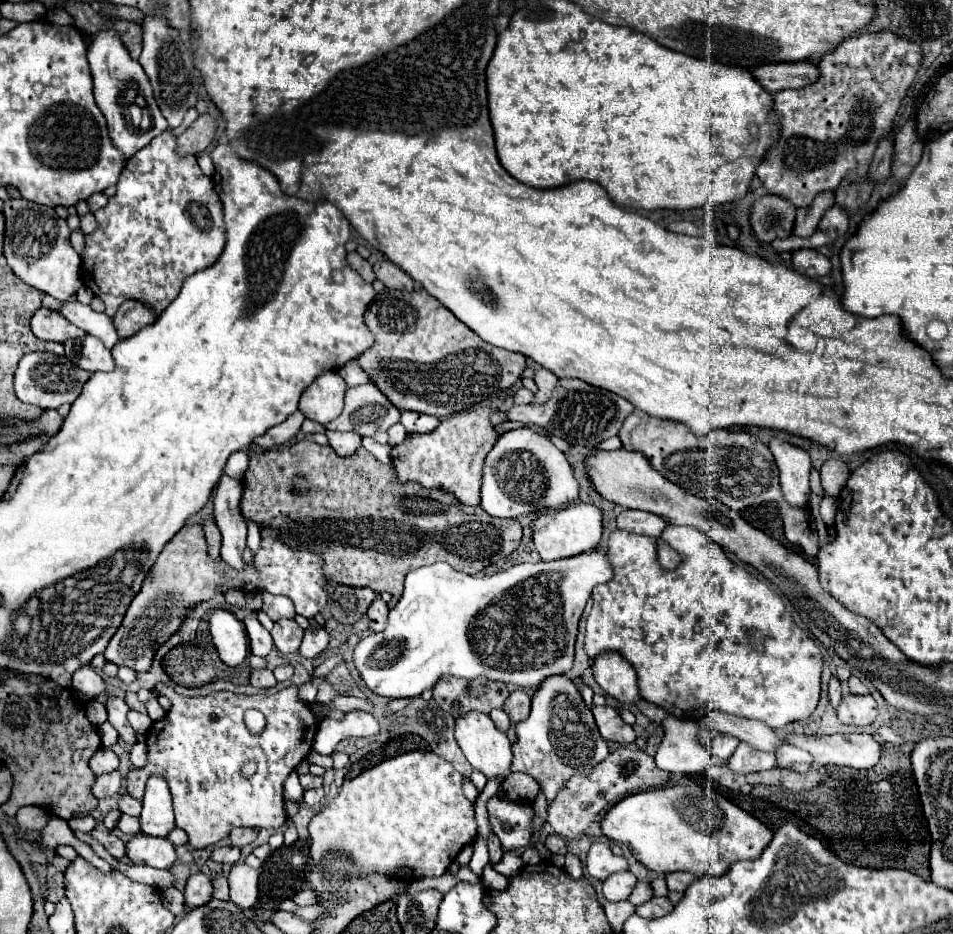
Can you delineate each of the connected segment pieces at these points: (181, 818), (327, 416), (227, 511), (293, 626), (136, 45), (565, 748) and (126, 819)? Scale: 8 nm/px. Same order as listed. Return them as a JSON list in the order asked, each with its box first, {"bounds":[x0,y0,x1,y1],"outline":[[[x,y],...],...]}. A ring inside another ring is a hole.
[{"bounds":[126,684,318,848],"outline":[[[158,684],[158,686],[156,686],[156,692],[158,692],[158,694],[164,694],[164,696],[172,702],[172,708],[170,708],[168,716],[164,716],[162,720],[158,720],[158,722],[154,722],[154,724],[150,726],[150,730],[148,730],[148,734],[146,734],[148,764],[146,764],[146,768],[132,768],[132,770],[130,770],[130,774],[126,776],[126,780],[128,780],[128,794],[140,800],[140,798],[142,798],[142,788],[144,788],[148,776],[162,776],[162,778],[168,782],[170,792],[172,792],[174,814],[176,814],[176,826],[182,828],[182,830],[188,834],[188,842],[190,842],[192,848],[206,848],[206,846],[210,846],[210,844],[214,844],[214,842],[226,838],[226,836],[230,834],[230,830],[236,828],[236,826],[254,828],[254,830],[262,830],[262,828],[274,828],[274,830],[278,830],[278,828],[282,828],[284,822],[286,822],[286,818],[288,818],[288,816],[286,816],[286,810],[284,810],[282,784],[284,784],[284,780],[290,776],[290,772],[296,770],[296,766],[298,766],[302,760],[306,760],[306,756],[310,754],[312,744],[314,744],[314,734],[316,734],[316,730],[318,730],[318,718],[314,716],[310,704],[306,704],[306,702],[300,700],[300,696],[298,696],[298,686],[288,686],[288,688],[284,688],[284,690],[276,692],[276,694],[270,694],[270,696],[262,696],[262,694],[246,696],[246,694],[234,694],[234,692],[224,692],[224,690],[212,692],[212,694],[208,694],[208,696],[182,696],[182,694],[174,692],[172,688],[168,688],[168,686],[164,686],[164,684]],[[250,708],[260,710],[260,712],[266,716],[266,726],[264,726],[264,730],[262,730],[260,734],[252,734],[252,732],[246,728],[244,714],[246,714],[246,710],[250,710]],[[246,762],[254,762],[254,764],[256,764],[256,772],[254,772],[252,776],[244,776],[244,774],[242,774],[242,766],[244,766]]]},{"bounds":[300,372,348,424],"outline":[[[324,372],[304,390],[300,398],[300,410],[306,418],[328,424],[340,416],[346,388],[348,386],[338,372]]]},{"bounds":[214,476,246,570],"outline":[[[222,476],[214,496],[214,520],[222,532],[222,560],[234,570],[244,570],[242,552],[246,548],[246,522],[240,514],[242,482]]]},{"bounds":[272,620,304,654],"outline":[[[280,620],[278,624],[274,624],[272,628],[272,640],[276,644],[276,648],[282,652],[282,654],[292,654],[298,650],[298,646],[302,644],[302,638],[304,638],[304,630],[294,622],[294,620]]]},{"bounds":[114,20,142,58],"outline":[[[120,20],[114,22],[114,28],[124,36],[124,44],[130,50],[132,58],[138,58],[142,52],[142,28],[136,22],[130,20]]]},{"bounds":[512,676,608,802],"outline":[[[552,676],[540,684],[532,696],[530,716],[516,724],[516,736],[518,740],[512,744],[512,771],[532,776],[548,802],[554,802],[568,778],[588,774],[590,768],[608,756],[608,744],[600,736],[590,708],[584,704],[574,682],[566,676]]]},{"bounds":[118,814,140,834],"outline":[[[122,814],[120,822],[118,822],[118,828],[120,828],[122,832],[128,832],[128,834],[136,834],[136,832],[140,832],[140,818]]]}]

